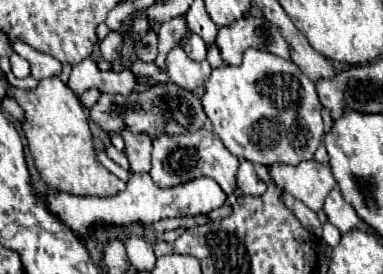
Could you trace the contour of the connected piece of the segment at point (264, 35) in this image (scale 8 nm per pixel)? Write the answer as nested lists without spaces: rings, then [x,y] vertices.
[[[241,17],[239,21],[221,27],[215,39],[221,57],[227,65],[239,65],[243,51],[249,47],[269,51],[283,59],[289,59],[289,47],[279,29],[263,17]]]

